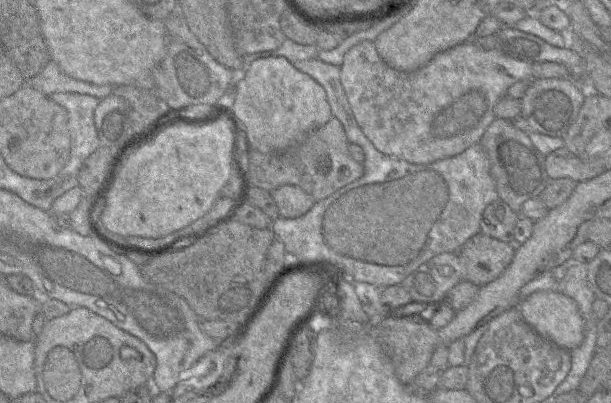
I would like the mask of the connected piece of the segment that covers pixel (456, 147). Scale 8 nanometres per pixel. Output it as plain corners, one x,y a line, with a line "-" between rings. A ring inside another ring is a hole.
365,40
344,55
340,79
352,113
365,136
381,153
414,164
427,164
456,156
479,143
495,119
494,106
517,81
533,81
532,66
504,55
498,50
484,50
464,42
443,50
423,67
413,72
400,72
385,63
373,41

